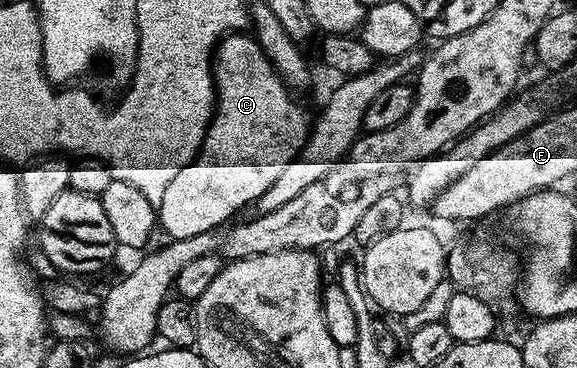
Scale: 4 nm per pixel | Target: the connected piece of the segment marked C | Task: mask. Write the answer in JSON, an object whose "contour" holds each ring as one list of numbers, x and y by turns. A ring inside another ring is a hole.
{"contour":[[241,31,221,38,213,63,215,89,215,112,209,128,205,130,205,144,201,146,199,159,193,160,163,191,163,199,156,206,160,228,166,229,172,240,191,239,191,235,203,235,203,231,221,229,228,217,233,217,244,205,252,206,283,175,283,167,305,145,309,136,310,122,305,122,305,113,293,102,286,82,274,72,261,46,252,36,244,37]]}

